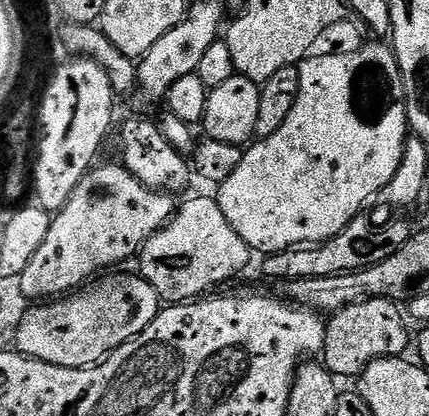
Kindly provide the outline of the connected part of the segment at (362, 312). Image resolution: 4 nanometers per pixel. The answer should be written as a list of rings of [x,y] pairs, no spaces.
[[[370,297],[367,301],[352,303],[348,307],[344,307],[332,314],[329,320],[326,321],[326,338],[324,339],[324,347],[320,357],[335,378],[351,377],[351,379],[357,379],[366,370],[368,363],[372,363],[381,357],[400,357],[407,352],[405,350],[406,344],[409,341],[411,344],[412,333],[406,330],[406,321],[402,318],[402,313],[398,309],[401,308],[397,301]]]

